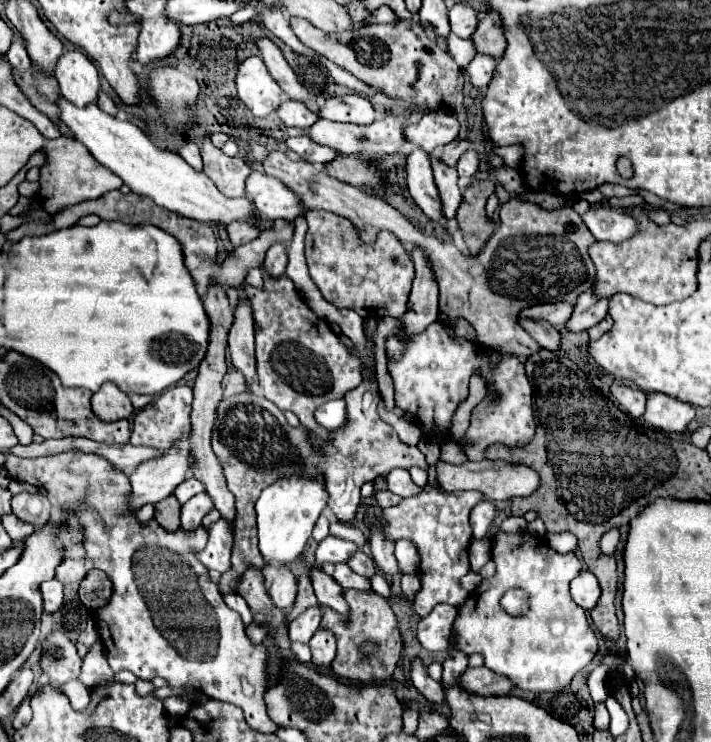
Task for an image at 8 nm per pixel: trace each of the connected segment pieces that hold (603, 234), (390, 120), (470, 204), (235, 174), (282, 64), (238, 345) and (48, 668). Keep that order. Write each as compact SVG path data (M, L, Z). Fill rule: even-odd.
M592 206L584 216L588 230L606 242L624 242L638 232L638 220L622 210L612 210L608 206Z
M386 114L378 118L376 122L368 126L358 126L358 124L338 124L320 118L314 126L310 126L308 136L314 138L314 142L322 146L330 146L332 150L338 150L342 154L364 154L364 156L384 156L384 154L394 154L402 144L404 144L404 132L402 132L402 122L396 120L394 116Z
M486 178L472 182L462 194L462 206L458 208L456 220L464 234L470 254L476 254L492 234L492 222L486 218L484 206L494 192L496 182Z
M210 136L202 144L204 174L214 180L218 190L228 198L244 196L244 180L250 174L250 166L242 158L230 158L222 150L210 144Z
M262 38L258 40L258 48L260 48L260 56L270 72L270 76L278 82L278 86L292 98L292 100L300 100L304 102L310 110L314 110L314 114L320 114L320 106L316 104L316 96L302 84L298 82L294 70L290 68L290 64L284 60L280 48L268 40L268 38Z
M242 296L234 308L234 322L228 332L228 348L232 364L244 372L250 384L256 374L254 360L254 318L250 314L250 298Z
M54 632L42 644L42 648L44 652L40 658L40 666L50 676L50 680L64 684L66 680L74 680L80 676L82 660L76 652L76 646L66 638L64 632Z

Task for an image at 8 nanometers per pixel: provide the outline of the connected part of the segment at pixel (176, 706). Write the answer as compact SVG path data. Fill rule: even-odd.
M170 696L170 698L164 700L164 708L168 710L168 714L170 714L172 718L182 718L182 716L188 712L190 702L186 702L186 700L182 700L182 698L176 698L176 696Z

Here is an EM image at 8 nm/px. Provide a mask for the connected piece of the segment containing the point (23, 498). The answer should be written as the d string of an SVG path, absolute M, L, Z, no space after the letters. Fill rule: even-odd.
M16 494L12 498L12 512L24 520L38 526L44 526L50 520L50 502L44 494Z

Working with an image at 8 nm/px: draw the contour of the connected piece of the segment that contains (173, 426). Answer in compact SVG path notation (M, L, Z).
M172 386L164 390L152 404L136 412L136 428L132 430L130 444L150 446L158 450L168 450L174 440L184 438L190 432L190 410L192 410L194 392L188 386Z

